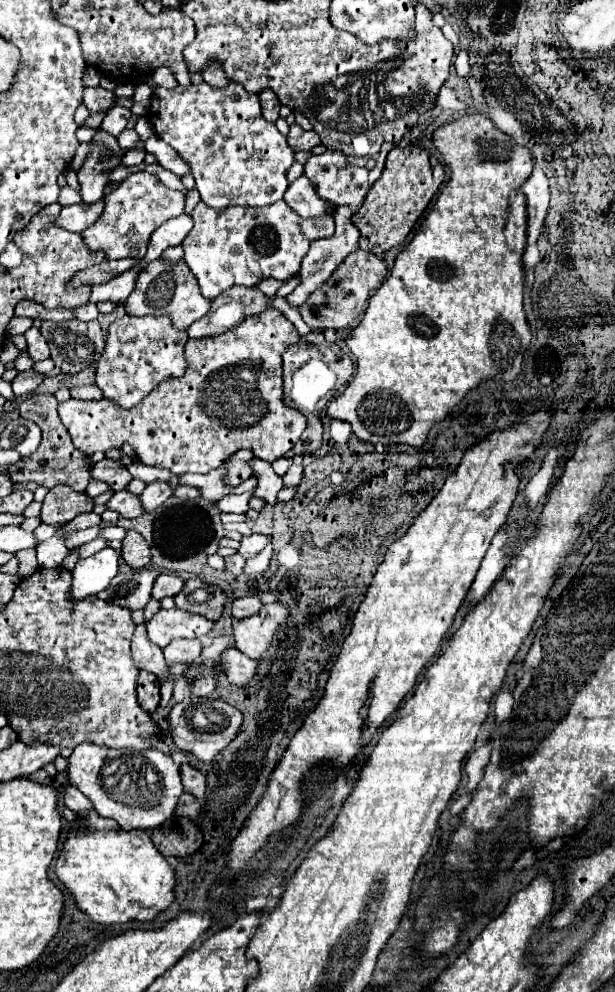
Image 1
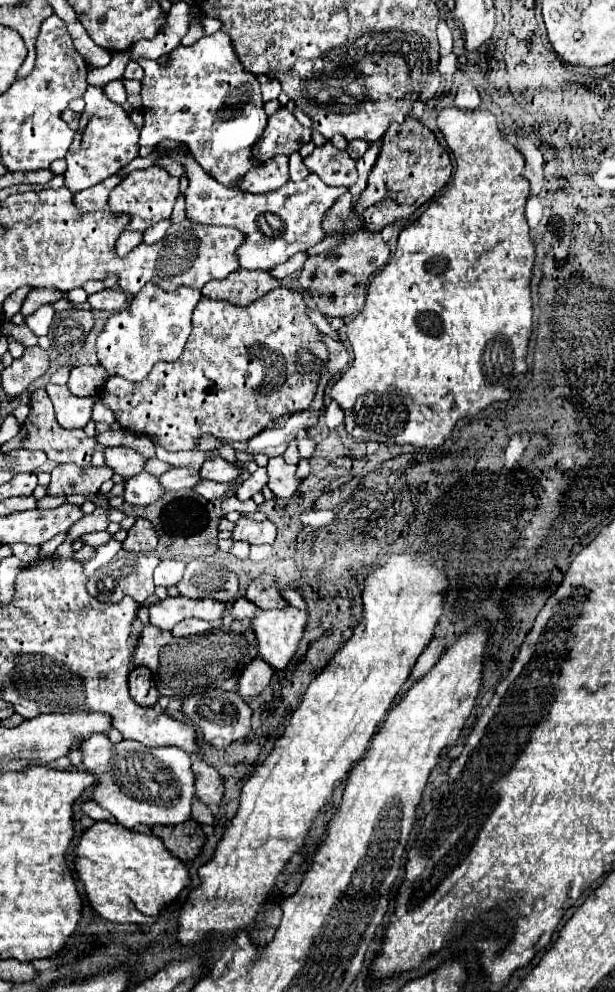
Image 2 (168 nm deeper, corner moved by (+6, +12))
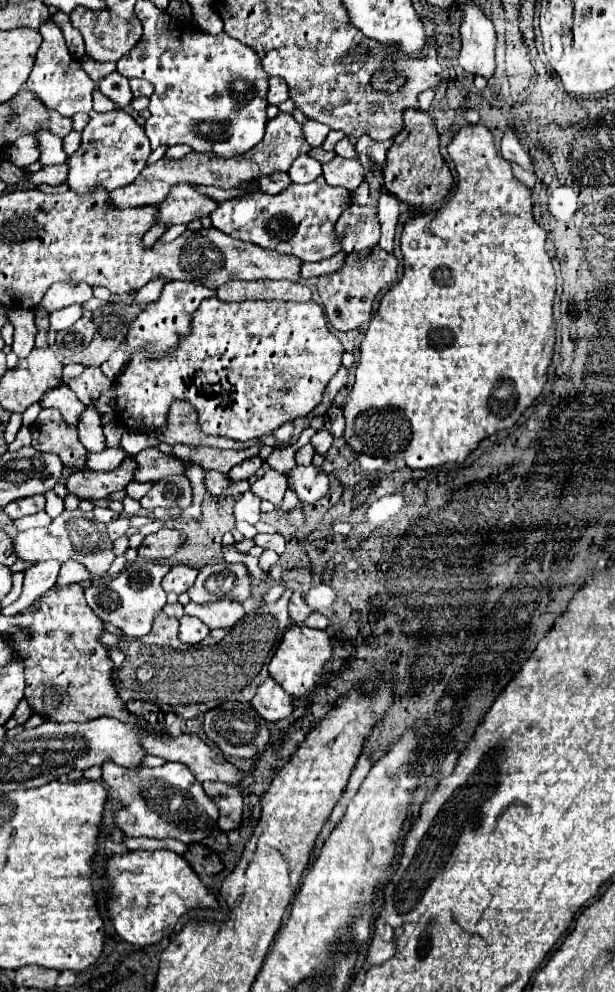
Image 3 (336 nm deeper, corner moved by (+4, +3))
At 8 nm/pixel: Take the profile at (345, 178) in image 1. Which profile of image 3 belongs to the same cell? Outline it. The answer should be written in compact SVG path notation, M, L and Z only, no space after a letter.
M334 157L334 161L322 165L322 173L330 185L344 187L348 191L354 191L364 181L364 169L360 161Z

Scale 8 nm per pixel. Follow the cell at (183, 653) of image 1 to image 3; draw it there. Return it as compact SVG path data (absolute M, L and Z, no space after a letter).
M184 615L180 619L180 641L184 643L200 643L204 637L208 637L210 629L196 617Z

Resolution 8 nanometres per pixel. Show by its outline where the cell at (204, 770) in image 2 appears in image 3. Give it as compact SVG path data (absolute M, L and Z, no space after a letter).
M204 783L204 791L218 803L220 807L220 819L218 827L222 831L240 829L242 823L242 791L234 785L226 783Z

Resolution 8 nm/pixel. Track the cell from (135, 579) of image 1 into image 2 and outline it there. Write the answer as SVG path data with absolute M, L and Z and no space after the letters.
M128 554L114 558L110 564L98 568L88 578L88 592L102 602L118 602L122 596L132 596L138 604L154 592L152 572L160 560L152 554Z

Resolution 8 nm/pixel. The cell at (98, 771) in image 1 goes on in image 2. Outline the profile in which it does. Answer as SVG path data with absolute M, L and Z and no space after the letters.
M94 734L80 744L82 764L86 772L96 776L94 784L94 800L102 808L106 808L124 828L132 828L136 824L182 824L190 820L190 804L196 798L194 790L194 774L190 770L190 756L180 748L146 748L136 740L122 740L118 744L110 742L104 734Z

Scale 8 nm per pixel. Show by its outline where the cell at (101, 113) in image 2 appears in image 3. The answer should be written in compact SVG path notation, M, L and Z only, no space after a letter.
M110 111L110 113L90 113L90 123L86 125L82 133L82 145L80 149L68 159L70 173L68 173L68 185L78 195L90 193L96 187L104 187L106 191L130 185L146 167L150 145L144 129L130 117L126 111Z

